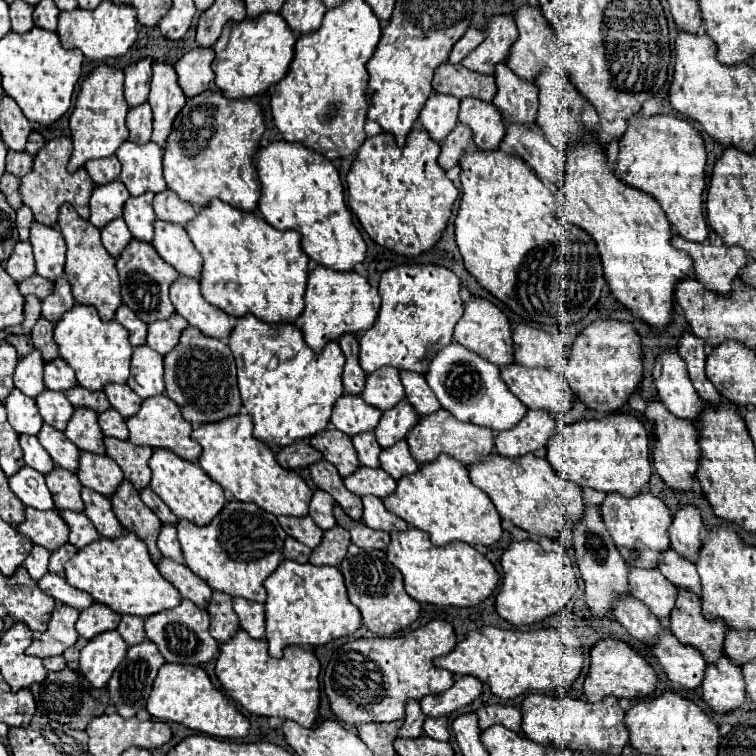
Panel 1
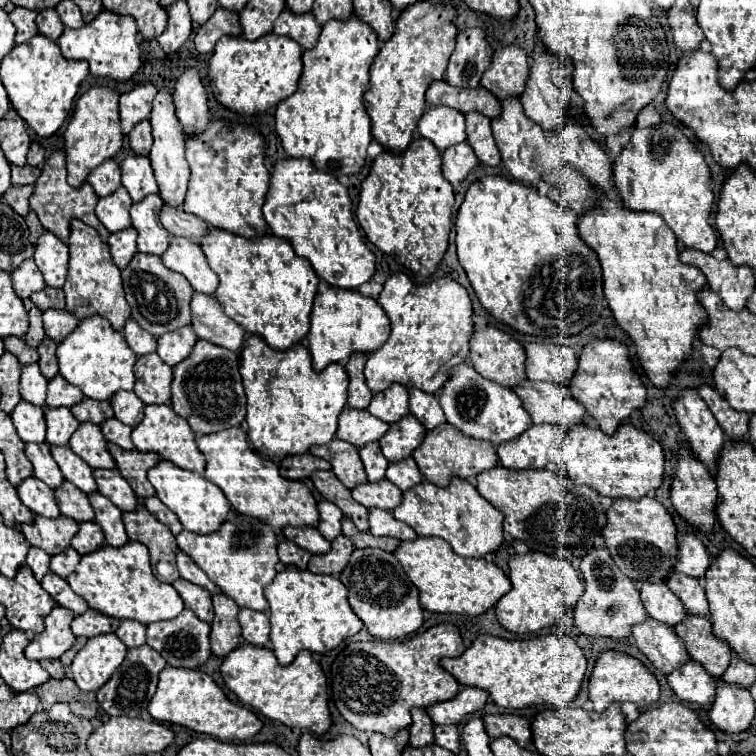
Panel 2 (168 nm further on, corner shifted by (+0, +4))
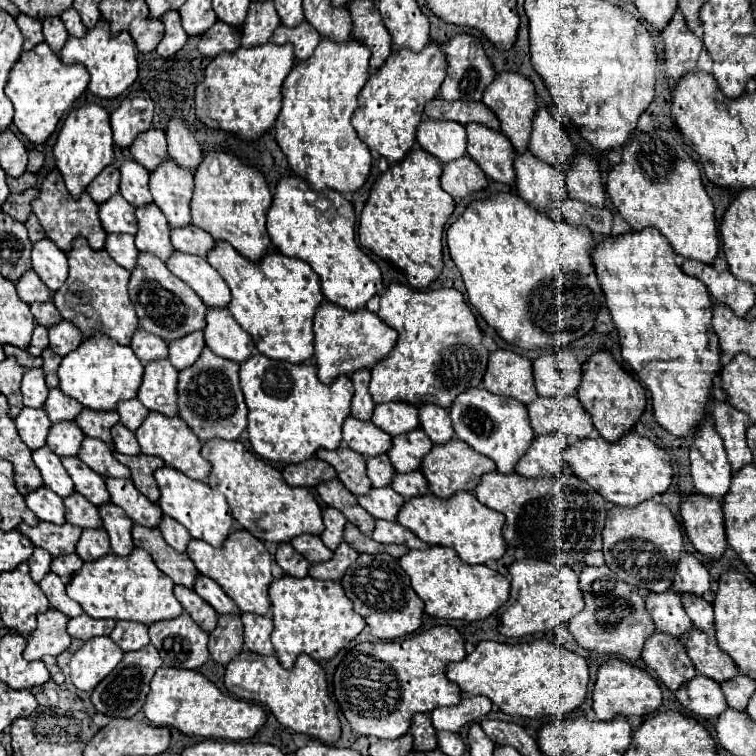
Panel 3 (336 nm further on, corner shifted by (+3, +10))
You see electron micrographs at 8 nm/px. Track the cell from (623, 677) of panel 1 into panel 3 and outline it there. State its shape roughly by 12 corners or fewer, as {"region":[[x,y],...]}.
{"region":[[611,657],[599,667],[593,711],[647,717],[663,701],[647,671]]}

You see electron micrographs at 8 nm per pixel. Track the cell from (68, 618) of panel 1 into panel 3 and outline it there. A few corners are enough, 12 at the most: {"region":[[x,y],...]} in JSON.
{"region":[[57,609],[37,617],[23,657],[57,657],[71,645],[67,617]]}

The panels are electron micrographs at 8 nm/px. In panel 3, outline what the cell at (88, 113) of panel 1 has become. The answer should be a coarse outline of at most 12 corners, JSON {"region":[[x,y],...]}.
{"region":[[69,113],[53,147],[75,199],[113,161],[109,113]]}

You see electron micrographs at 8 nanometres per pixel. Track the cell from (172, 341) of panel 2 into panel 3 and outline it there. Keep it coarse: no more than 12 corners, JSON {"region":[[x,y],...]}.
{"region":[[203,331],[169,343],[169,361],[183,371],[205,347]]}

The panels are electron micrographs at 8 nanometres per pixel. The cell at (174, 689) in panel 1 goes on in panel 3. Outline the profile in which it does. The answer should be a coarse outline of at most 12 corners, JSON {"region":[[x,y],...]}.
{"region":[[161,667],[145,717],[183,735],[245,741],[261,705],[199,671]]}

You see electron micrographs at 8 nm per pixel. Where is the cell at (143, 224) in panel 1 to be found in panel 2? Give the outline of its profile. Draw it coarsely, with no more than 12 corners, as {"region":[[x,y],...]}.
{"region":[[160,195],[130,209],[138,251],[162,255],[168,247],[158,213]]}

